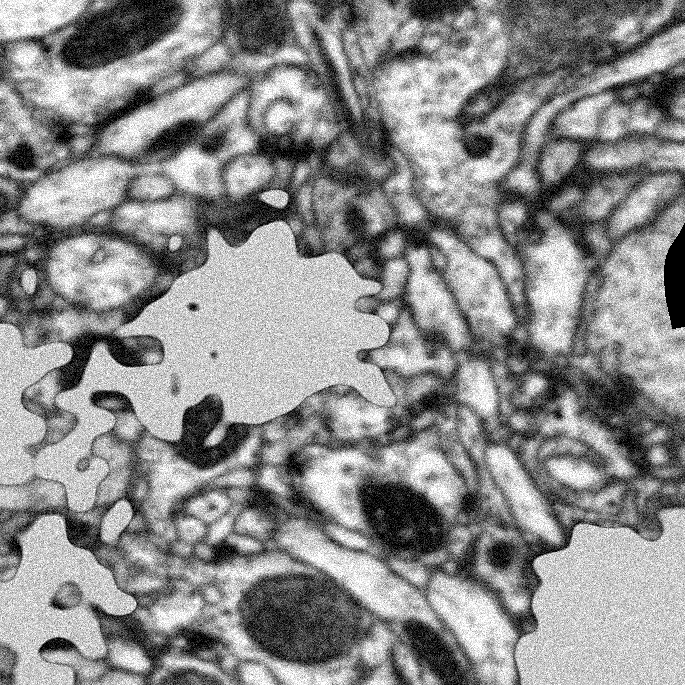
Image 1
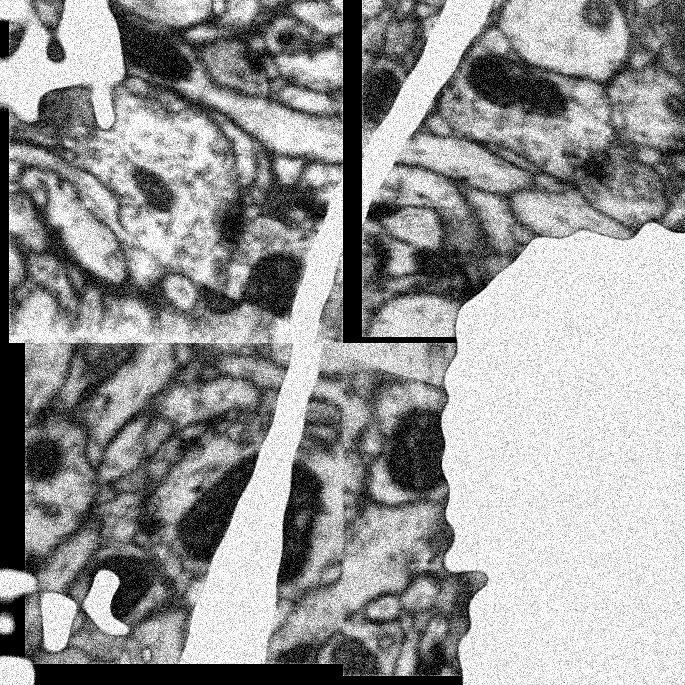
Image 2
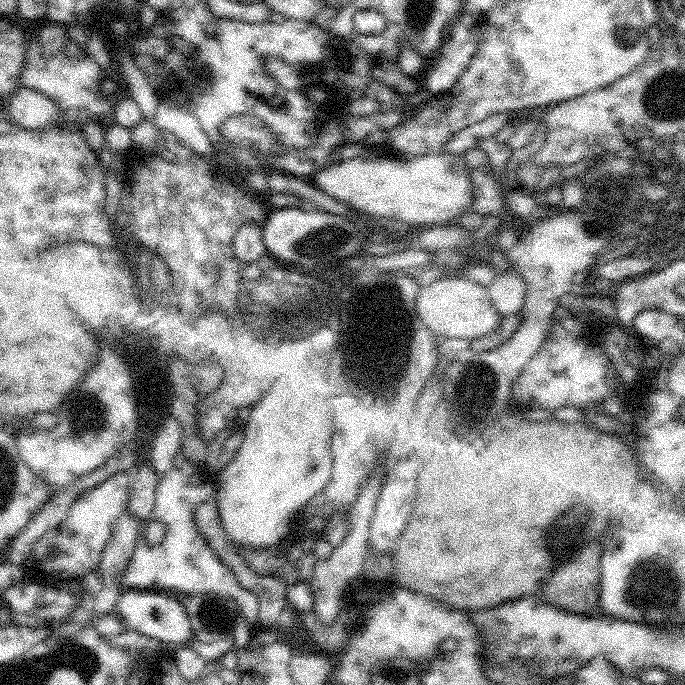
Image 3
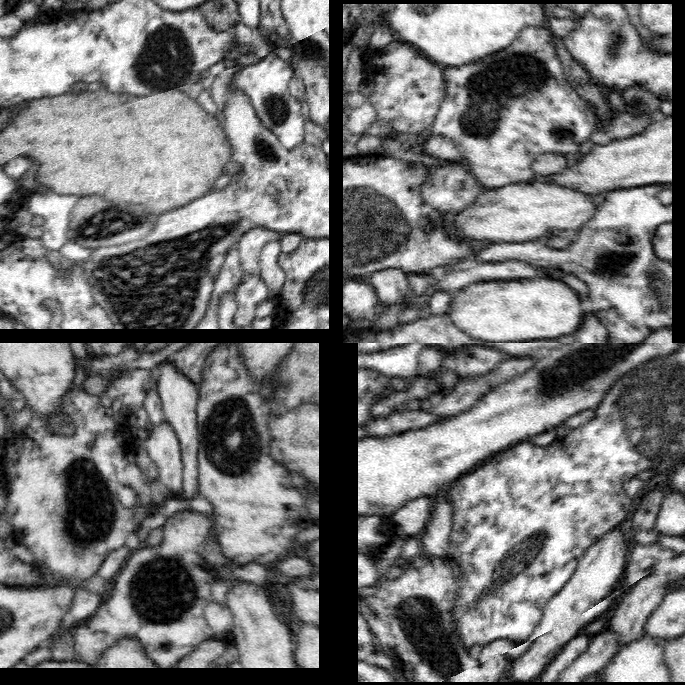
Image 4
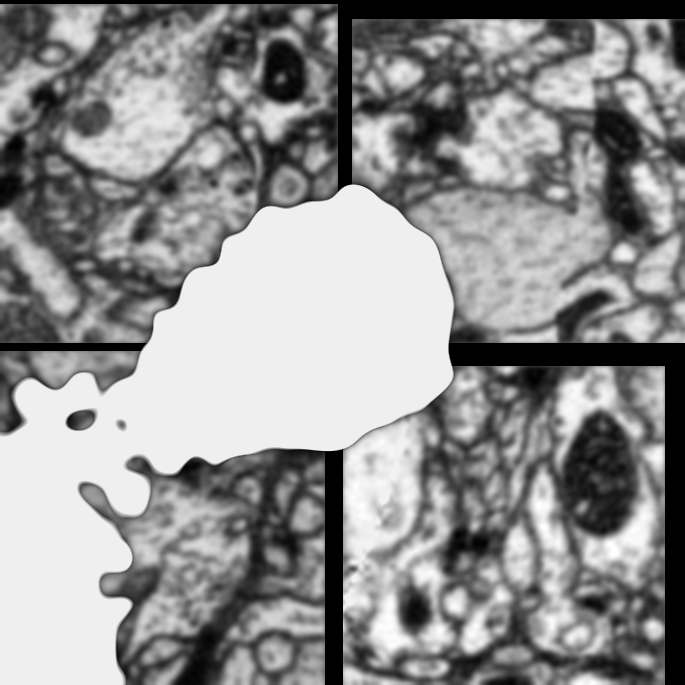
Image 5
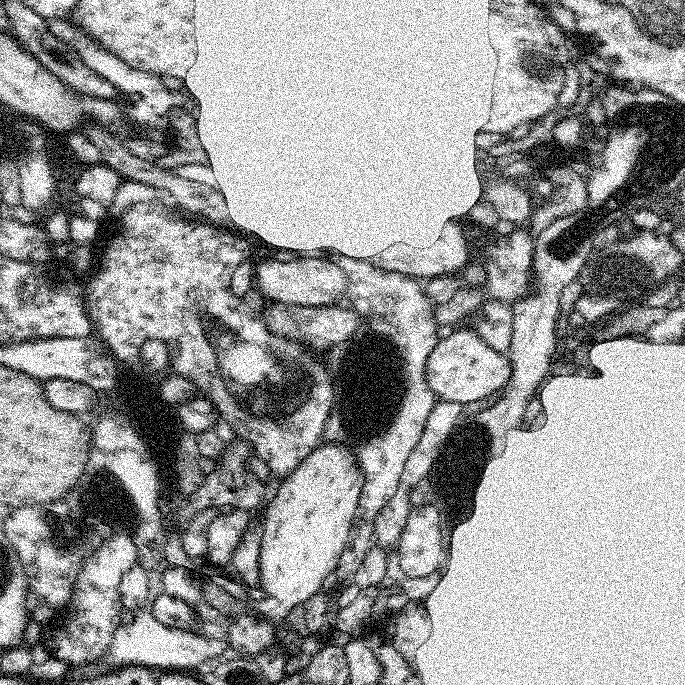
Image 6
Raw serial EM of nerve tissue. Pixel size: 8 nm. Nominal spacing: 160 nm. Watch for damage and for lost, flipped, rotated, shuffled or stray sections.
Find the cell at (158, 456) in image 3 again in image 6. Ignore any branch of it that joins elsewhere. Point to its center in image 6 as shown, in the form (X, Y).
(195, 539)

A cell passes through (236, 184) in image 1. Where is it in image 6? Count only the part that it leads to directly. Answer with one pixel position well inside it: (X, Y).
(310, 282)

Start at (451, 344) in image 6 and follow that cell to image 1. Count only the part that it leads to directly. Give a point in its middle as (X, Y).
(97, 271)

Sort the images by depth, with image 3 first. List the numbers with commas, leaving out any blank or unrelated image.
3, 6, 5, 4, 2, 1

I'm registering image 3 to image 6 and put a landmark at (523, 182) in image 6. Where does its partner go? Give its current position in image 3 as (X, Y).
(577, 150)

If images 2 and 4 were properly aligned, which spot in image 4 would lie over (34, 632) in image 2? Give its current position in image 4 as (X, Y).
(252, 630)

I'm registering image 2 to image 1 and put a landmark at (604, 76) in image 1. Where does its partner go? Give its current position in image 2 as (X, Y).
(31, 161)

